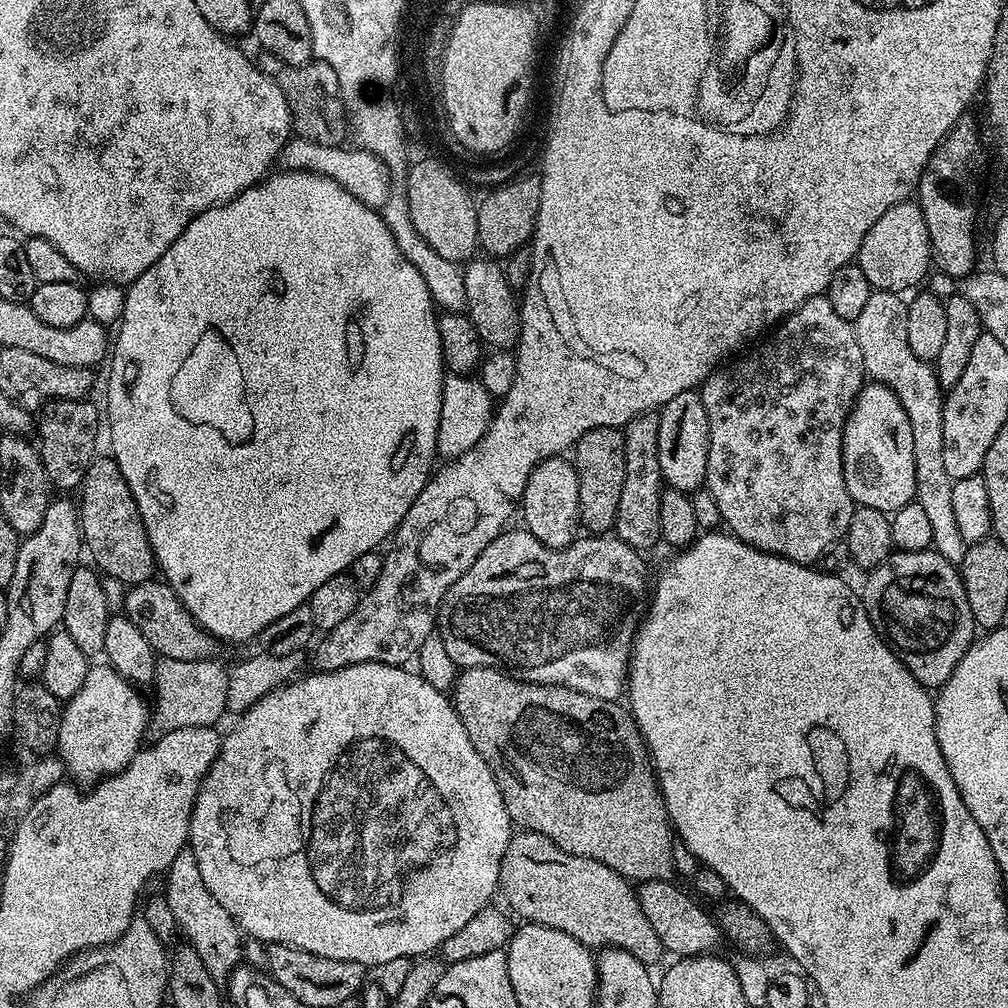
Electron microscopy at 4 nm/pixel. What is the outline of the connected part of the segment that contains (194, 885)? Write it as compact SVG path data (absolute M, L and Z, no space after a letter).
M185 848L179 852L166 873L166 879L164 889L167 904L174 913L181 935L198 952L210 976L219 984L225 983L242 958L242 934L239 928L207 890L191 849Z

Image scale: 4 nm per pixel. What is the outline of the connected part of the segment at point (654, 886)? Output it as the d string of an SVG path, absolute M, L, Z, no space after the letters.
M645 880L639 885L638 895L642 914L650 920L650 926L654 926L654 934L662 942L665 953L673 957L703 956L717 951L716 948L722 941L722 933L715 919L708 916L695 904L697 901L691 895L687 896L682 889L672 880Z

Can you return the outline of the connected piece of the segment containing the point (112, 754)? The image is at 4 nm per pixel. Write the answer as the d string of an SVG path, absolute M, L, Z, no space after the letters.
M89 667L82 690L66 701L60 714L56 748L67 775L73 781L84 786L99 782L105 776L123 772L136 757L145 743L144 731L148 724L150 728L150 707L136 692L139 692L137 685L122 678L113 668Z

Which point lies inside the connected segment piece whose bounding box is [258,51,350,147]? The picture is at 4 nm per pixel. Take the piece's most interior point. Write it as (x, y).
(311, 90)

